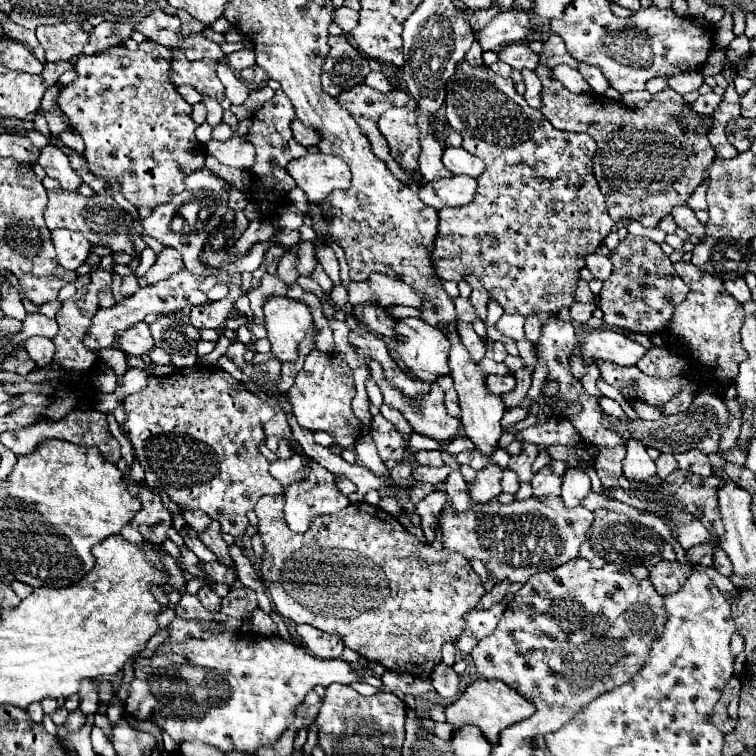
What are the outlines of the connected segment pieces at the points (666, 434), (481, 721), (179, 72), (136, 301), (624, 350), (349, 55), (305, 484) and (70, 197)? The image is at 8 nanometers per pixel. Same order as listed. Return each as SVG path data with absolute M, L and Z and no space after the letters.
M701 388L685 412L671 414L671 416L665 416L665 418L653 420L653 422L631 420L629 424L619 422L617 418L609 416L609 422L613 420L617 424L617 430L621 432L621 436L625 440L637 438L645 446L653 446L663 454L681 454L681 452L687 452L693 448L699 448L705 454L713 454L719 450L719 436L723 434L723 428L727 428L729 416L731 414L727 412L727 406L723 404L723 400L719 400L719 396L711 396L711 392L707 392L707 388Z
M477 680L477 682L467 686L467 690L463 692L463 696L459 700L455 700L453 704L449 704L445 708L445 722L451 724L453 728L461 728L461 726L467 726L467 724L477 726L485 734L485 738L491 744L495 744L499 740L499 734L501 734L503 728L529 718L531 712L535 712L535 708L527 700L523 700L507 684L489 682L489 680Z
M173 50L175 58L171 62L171 80L175 86L189 84L197 92L211 96L215 100L223 100L223 84L217 78L217 60L201 60L201 62L189 62L183 52Z
M185 268L179 270L175 276L169 276L167 280L159 282L159 284L147 284L143 288L139 288L133 296L125 298L121 304L117 304L111 310L97 310L97 314L91 320L91 330L85 338L87 348L91 350L99 350L99 348L107 348L107 346L115 346L117 344L117 332L133 326L135 322L141 322L147 314L173 314L183 310L185 306L199 306L199 304L207 304L209 298L205 292L199 290L201 286L201 278L195 278L191 272L187 272Z
M593 330L583 338L581 344L583 358L605 360L619 366L635 366L645 352L647 350L639 342L617 330Z
M329 36L329 56L323 64L321 84L327 94L337 98L343 90L351 90L369 74L369 60L363 52L355 50L349 40L341 36Z
M315 462L305 480L287 486L287 524L293 532L305 532L315 516L335 514L349 504L333 480L335 476Z
M49 192L49 204L45 208L44 219L49 230L56 228L67 228L67 230L77 230L81 232L87 240L91 240L93 246L103 246L109 248L111 252L125 252L133 260L139 258L135 252L135 246L131 242L129 226L125 222L127 212L111 198L111 196L83 196L79 192Z

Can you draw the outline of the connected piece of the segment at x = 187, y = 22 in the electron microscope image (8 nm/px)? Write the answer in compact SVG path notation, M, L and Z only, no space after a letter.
M179 10L177 14L179 14L181 22L183 22L183 30L181 30L183 34L191 34L191 32L203 32L205 24L201 24L201 22L199 22L199 20L195 20L195 18L191 18L191 16L189 16L189 12Z

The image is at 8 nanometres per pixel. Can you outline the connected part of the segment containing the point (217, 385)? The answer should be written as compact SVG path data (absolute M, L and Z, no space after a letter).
M199 366L199 368L181 368L181 370L175 370L173 374L169 376L151 376L145 390L143 392L137 392L137 394L131 394L125 398L123 402L125 406L125 422L123 422L123 432L127 434L127 438L131 440L133 444L133 450L135 450L135 458L139 460L139 464L143 466L143 472L145 472L145 486L147 488L159 488L161 492L165 492L175 504L179 504L183 510L203 510L207 512L213 520L217 520L223 528L225 534L231 534L235 538L241 538L245 534L245 530L249 528L249 520L247 520L247 512L253 510L255 502L263 496L263 494L283 494L283 486L269 474L269 462L267 458L259 452L259 444L265 440L265 430L263 430L263 424L269 422L273 416L275 416L275 410L269 402L265 402L263 398L251 394L247 388L241 388L241 384L237 384L237 380L227 374L225 370L221 368L213 368L213 366Z

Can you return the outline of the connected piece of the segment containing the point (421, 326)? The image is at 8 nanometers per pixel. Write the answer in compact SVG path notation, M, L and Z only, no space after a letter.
M397 318L395 326L395 352L397 358L411 370L411 374L423 382L433 382L437 376L449 374L449 366L447 366L447 358L449 358L449 340L443 332L439 332L437 328L429 326L425 320L421 318Z

